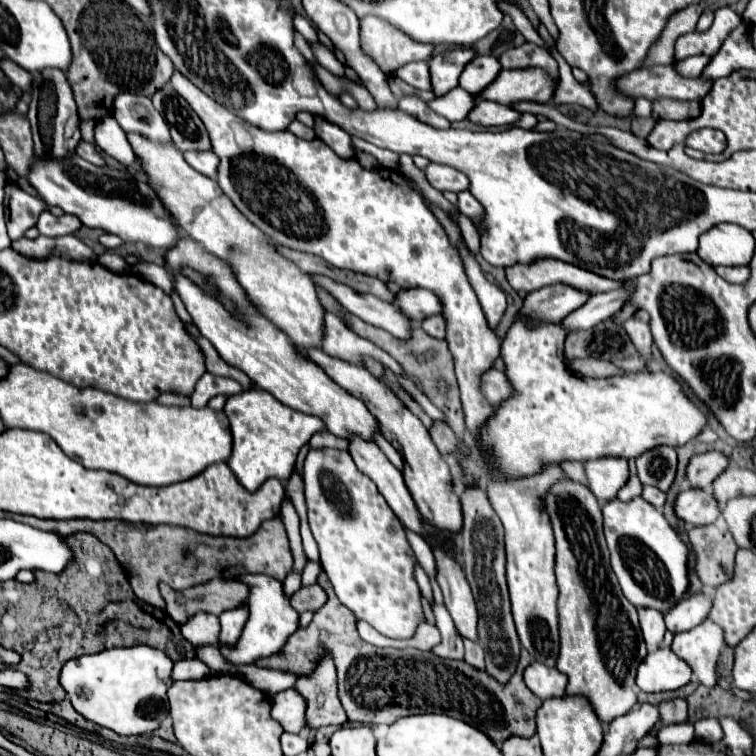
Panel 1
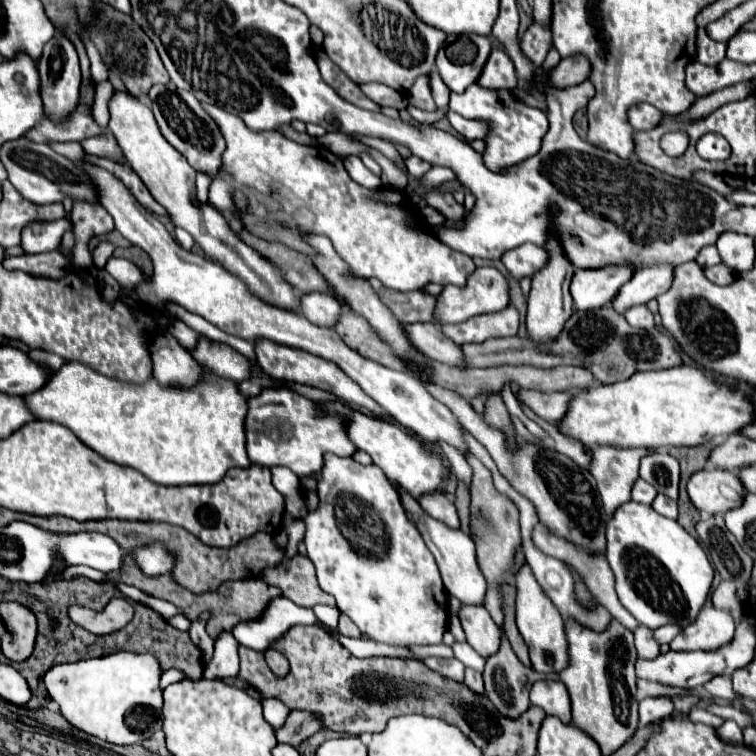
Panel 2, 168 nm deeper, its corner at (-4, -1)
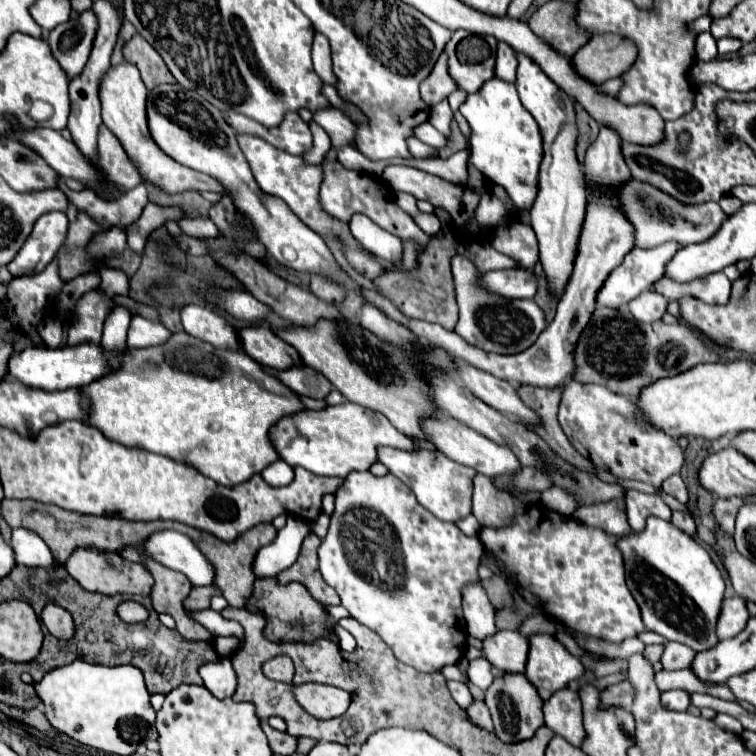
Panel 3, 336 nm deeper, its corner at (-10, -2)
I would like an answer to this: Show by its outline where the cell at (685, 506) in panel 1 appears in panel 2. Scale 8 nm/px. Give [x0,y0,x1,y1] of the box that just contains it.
[688,467,744,515]

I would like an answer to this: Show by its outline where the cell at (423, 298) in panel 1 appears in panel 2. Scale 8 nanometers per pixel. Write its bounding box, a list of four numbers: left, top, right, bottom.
[434,267,508,325]

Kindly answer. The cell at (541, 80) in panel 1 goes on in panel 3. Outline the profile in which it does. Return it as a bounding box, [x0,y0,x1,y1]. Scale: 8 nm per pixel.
[572,34,638,84]

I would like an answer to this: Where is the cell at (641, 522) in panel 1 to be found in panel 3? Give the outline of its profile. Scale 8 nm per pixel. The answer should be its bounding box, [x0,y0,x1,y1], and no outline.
[618,516,724,652]

